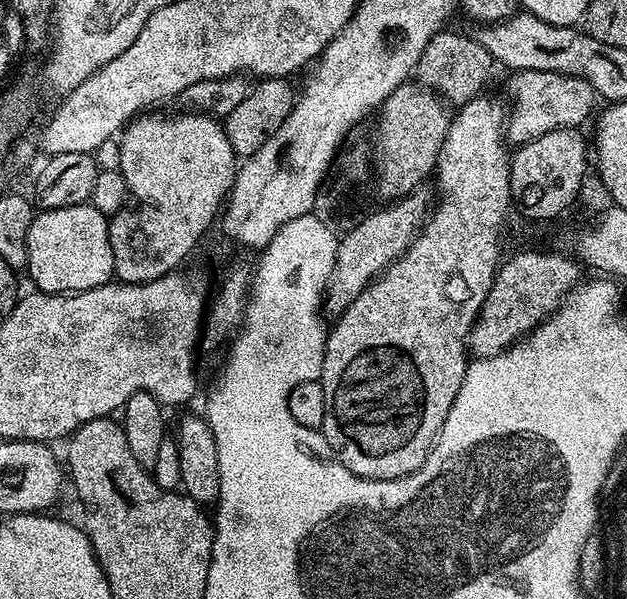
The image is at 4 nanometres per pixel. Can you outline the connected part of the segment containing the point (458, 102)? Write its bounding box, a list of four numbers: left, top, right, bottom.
[418,32,494,107]

